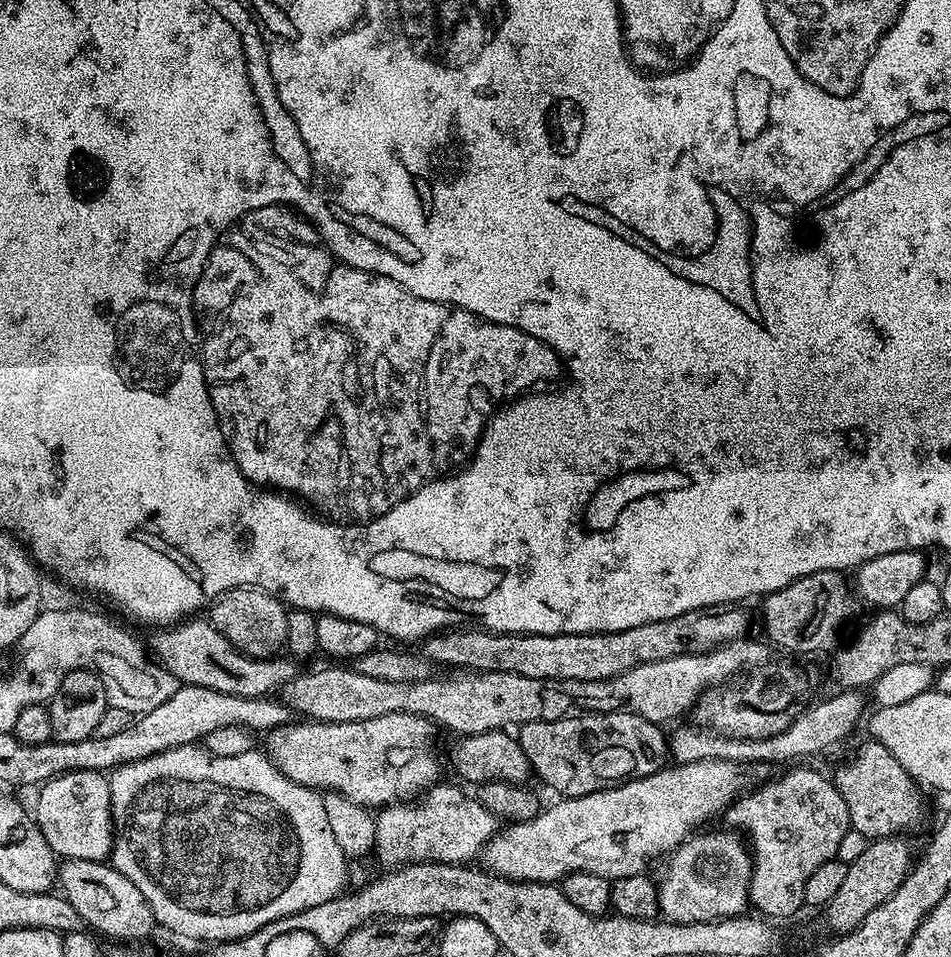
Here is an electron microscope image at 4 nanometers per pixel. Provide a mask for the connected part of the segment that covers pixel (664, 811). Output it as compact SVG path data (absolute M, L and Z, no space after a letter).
M703 760L665 766L646 778L626 780L614 788L594 794L557 799L557 804L549 808L547 805L533 820L512 822L497 831L484 847L483 867L494 876L505 876L508 880L533 880L539 884L556 884L572 872L598 874L610 881L641 875L651 860L675 852L704 826L699 824L714 819L716 815L717 819L739 796L749 791L758 780L755 771L755 767L729 760Z

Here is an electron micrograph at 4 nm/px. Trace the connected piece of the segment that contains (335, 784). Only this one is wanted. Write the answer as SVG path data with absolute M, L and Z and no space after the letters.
M395 712L394 714L382 714L382 718L366 718L362 722L342 722L341 724L321 724L319 722L300 722L304 724L296 724L297 722L289 722L287 724L283 724L280 728L275 728L270 732L270 738L272 741L269 742L268 748L266 747L267 755L270 757L273 764L275 764L276 769L280 771L282 774L286 774L286 778L290 778L294 782L298 782L302 786L306 786L307 788L314 788L317 790L327 790L329 792L337 792L338 794L342 794L346 798L350 798L354 802L358 802L363 808L369 810L383 810L388 807L389 804L399 804L401 802L411 802L421 794L428 791L428 789L433 788L434 785L441 783L442 776L440 776L440 756L436 753L436 732L438 733L437 725L433 724L431 720L427 720L425 716L419 716L418 714L406 714L405 712Z

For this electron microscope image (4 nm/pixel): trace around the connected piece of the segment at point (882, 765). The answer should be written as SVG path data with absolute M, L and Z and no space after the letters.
M879 741L866 742L834 775L836 789L846 801L846 810L850 810L851 831L862 834L870 842L906 834L904 832L914 827L922 816L924 800L920 797L921 785L912 779L902 762L898 762L886 746Z

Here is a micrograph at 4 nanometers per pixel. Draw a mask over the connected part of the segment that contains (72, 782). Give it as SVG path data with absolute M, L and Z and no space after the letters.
M67 772L55 776L52 780L39 785L40 797L36 800L34 819L36 825L42 830L46 842L50 842L57 857L69 860L103 860L107 861L112 854L114 839L114 825L112 822L112 799L110 798L109 777L103 772Z

